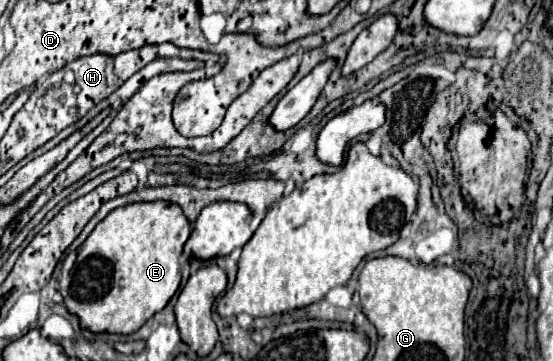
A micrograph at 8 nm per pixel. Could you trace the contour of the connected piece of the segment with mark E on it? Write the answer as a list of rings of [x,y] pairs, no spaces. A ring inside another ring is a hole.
[[[168,201],[132,203],[114,209],[102,219],[88,239],[76,251],[74,269],[60,279],[58,291],[64,297],[66,309],[78,317],[80,327],[92,333],[120,333],[138,331],[156,311],[162,311],[181,283],[179,257],[186,239],[190,237],[190,221],[182,209]]]

